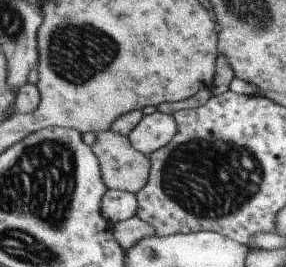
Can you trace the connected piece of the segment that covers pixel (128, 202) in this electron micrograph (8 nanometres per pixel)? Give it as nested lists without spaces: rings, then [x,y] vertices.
[[[108,189],[103,197],[102,213],[110,225],[136,217],[137,211],[139,199],[136,194]]]

